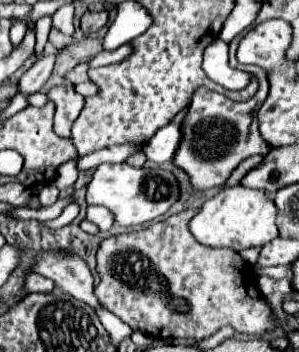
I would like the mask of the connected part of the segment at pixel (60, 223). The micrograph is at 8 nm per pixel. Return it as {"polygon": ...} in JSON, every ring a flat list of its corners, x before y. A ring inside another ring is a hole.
{"polygon":[[71,203,64,208,60,216,53,220,43,221,42,225,49,227,50,229,60,229,65,225,71,223,79,213,79,206,75,203]]}

